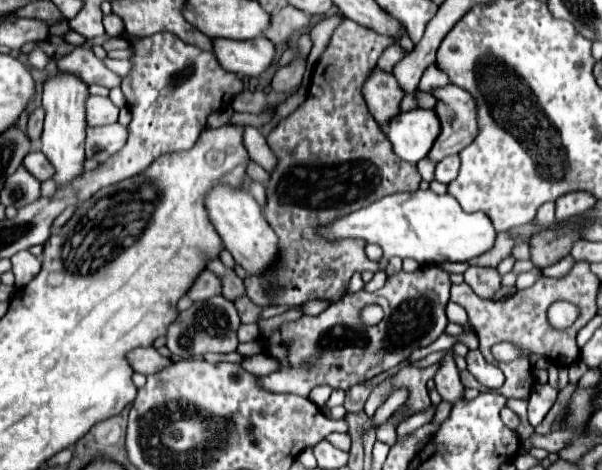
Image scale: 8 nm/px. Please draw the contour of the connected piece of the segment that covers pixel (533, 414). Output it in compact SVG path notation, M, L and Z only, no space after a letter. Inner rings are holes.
M537 383L533 387L529 397L529 423L533 427L537 427L543 421L543 417L549 413L555 399L557 399L557 389L553 389L551 385Z

